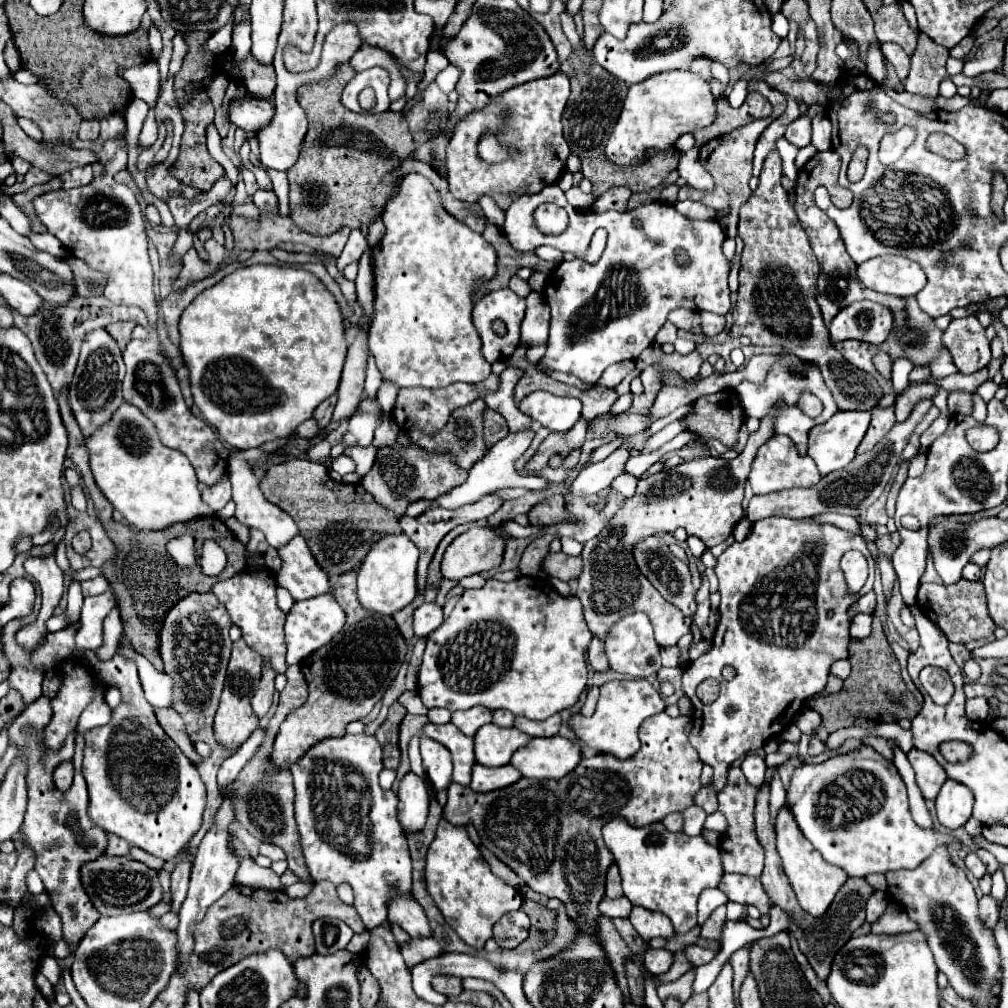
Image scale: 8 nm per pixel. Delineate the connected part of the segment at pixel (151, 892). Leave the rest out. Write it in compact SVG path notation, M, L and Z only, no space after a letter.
M101 854L95 860L89 860L81 866L81 884L91 900L91 904L103 916L119 916L129 912L141 912L155 906L161 900L161 884L157 872L145 868L145 864L129 856L107 856Z

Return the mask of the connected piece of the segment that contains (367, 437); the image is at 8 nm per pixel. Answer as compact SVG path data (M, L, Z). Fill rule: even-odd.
M353 414L349 420L349 428L345 440L331 448L330 457L341 456L345 446L369 446L373 442L373 432L377 428L379 414Z

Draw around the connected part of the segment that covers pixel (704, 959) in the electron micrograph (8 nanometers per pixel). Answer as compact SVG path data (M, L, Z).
M687 946L687 948L683 950L683 954L685 954L687 960L689 960L691 964L695 964L695 966L701 966L701 964L707 964L707 962L713 960L713 952L711 952L711 950L703 950L703 948L699 948L699 946Z

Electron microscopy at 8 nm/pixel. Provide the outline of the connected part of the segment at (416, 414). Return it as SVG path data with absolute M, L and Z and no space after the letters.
M491 374L489 380L483 380L479 386L457 382L457 384L451 384L451 386L445 386L445 388L435 388L435 390L429 390L429 388L401 388L399 396L397 396L395 412L399 408L403 410L407 430L411 430L411 428L423 428L427 434L435 434L437 430L443 428L443 424L447 422L449 414L455 408L471 404L473 400L477 400L479 394L481 394L481 390L497 390L497 376Z

